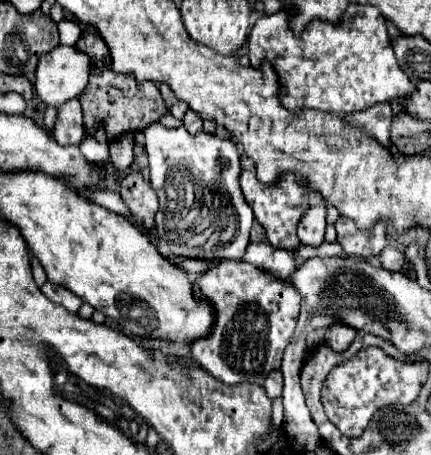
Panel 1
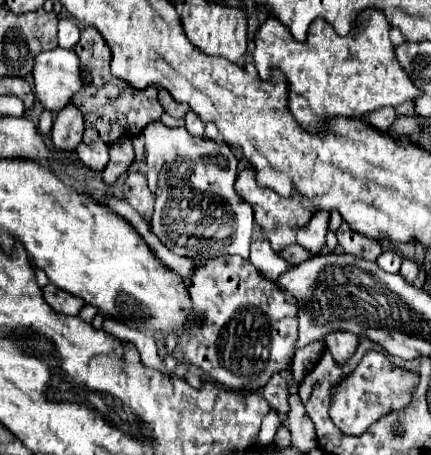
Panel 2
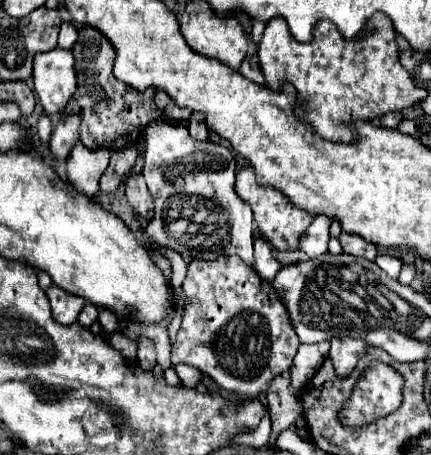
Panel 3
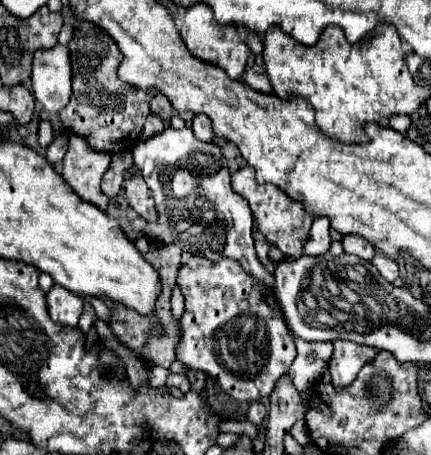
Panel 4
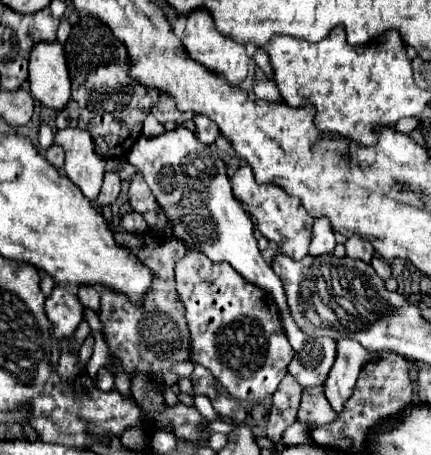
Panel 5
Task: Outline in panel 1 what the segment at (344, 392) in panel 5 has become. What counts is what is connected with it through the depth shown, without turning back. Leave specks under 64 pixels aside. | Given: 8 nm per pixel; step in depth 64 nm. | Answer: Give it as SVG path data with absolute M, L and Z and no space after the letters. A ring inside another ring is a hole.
M332 324L326 330L326 344L330 344L330 348L334 352L344 352L352 344L354 336L356 336L356 330L354 328L348 328L346 324L344 326Z

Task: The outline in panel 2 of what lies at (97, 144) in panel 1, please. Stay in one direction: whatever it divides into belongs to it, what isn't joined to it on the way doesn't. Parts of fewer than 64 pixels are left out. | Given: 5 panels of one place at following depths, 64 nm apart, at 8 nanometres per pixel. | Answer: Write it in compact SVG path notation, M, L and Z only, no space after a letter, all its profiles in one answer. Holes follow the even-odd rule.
M94 142L92 146L88 144L78 144L76 146L76 160L88 168L90 172L102 172L108 164L108 146L104 142Z

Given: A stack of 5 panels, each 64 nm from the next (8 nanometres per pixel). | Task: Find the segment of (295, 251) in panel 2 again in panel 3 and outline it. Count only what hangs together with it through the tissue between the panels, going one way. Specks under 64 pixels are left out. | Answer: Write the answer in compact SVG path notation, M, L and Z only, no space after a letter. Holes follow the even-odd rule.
M272 250L272 256L274 256L280 264L284 264L284 266L294 264L294 262L298 262L298 260L302 258L298 250L296 250L296 252L278 252L278 250Z

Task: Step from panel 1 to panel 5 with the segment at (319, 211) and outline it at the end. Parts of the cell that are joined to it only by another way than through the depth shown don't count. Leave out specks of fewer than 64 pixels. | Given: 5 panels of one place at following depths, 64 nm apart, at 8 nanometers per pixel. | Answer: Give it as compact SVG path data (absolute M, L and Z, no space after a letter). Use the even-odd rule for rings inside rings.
M320 218L314 222L312 228L312 242L310 242L310 250L308 254L312 256L322 256L322 254L332 254L336 246L336 238L334 238L334 230L328 218Z

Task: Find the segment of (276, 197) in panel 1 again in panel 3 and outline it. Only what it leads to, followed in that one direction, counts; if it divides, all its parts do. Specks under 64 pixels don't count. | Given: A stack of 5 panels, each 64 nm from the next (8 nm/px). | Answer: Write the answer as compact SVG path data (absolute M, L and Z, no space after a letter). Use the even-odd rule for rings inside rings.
M242 168L240 172L236 172L236 184L234 190L238 192L238 196L248 202L252 206L254 212L254 220L258 224L258 232L262 236L266 236L266 240L276 248L276 250L298 250L298 242L300 236L306 232L306 228L312 222L312 216L308 212L304 212L302 208L296 208L288 196L284 196L280 190L272 188L272 186L260 186L254 178L254 168Z

